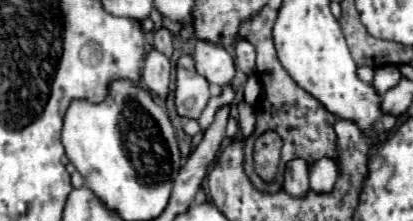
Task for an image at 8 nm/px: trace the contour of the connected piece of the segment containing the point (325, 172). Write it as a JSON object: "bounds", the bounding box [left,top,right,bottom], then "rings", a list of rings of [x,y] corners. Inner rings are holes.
{"bounds":[311,158,337,194],"rings":[[[331,158],[317,160],[311,168],[311,190],[317,194],[327,194],[333,190],[337,180],[335,162]]]}

